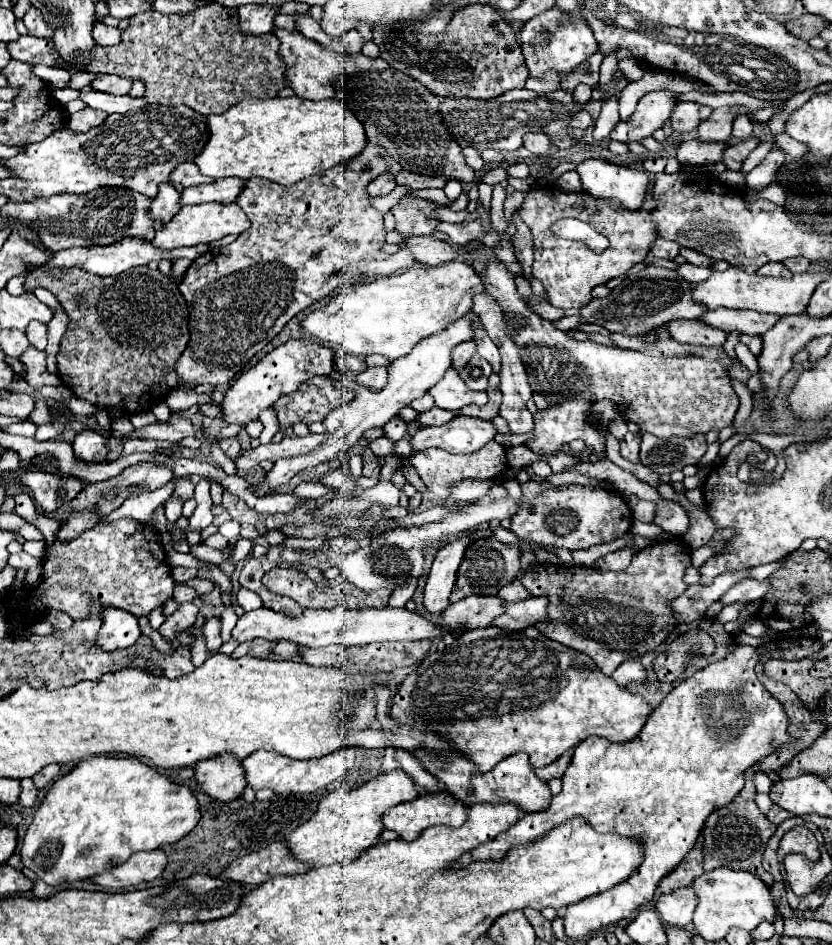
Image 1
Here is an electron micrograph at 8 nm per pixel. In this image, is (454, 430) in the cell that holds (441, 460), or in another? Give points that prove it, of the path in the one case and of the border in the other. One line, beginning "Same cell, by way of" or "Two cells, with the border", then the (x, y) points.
Two cells, with the border (416, 452), (430, 448), (439, 448), (454, 454), (475, 454), (484, 448), (485, 445), (488, 445), (489, 441), (494, 441)

